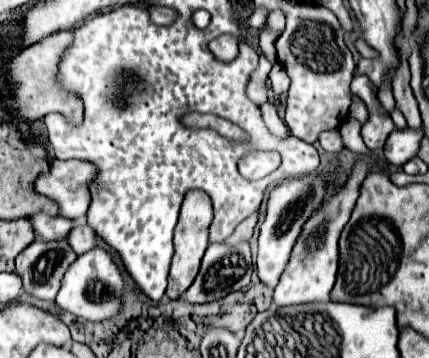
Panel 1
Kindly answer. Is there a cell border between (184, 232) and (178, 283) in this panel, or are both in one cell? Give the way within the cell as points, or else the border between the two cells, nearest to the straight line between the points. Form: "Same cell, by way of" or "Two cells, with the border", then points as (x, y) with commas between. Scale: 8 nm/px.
Same cell, by way of (185, 257)

